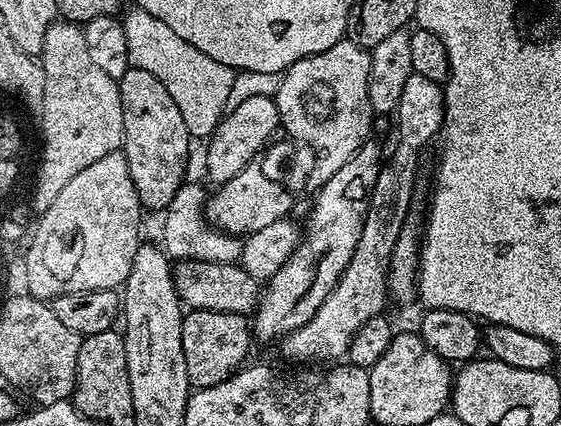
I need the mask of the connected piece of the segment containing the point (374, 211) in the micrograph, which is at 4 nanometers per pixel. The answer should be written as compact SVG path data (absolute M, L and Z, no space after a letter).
M413 72L406 79L405 88L402 89L401 100L394 112L396 119L396 145L392 155L381 164L378 180L375 181L369 195L367 215L363 221L362 236L358 239L358 245L350 259L349 265L340 275L336 282L335 289L331 291L326 301L319 306L317 313L307 322L306 325L290 332L281 340L282 353L284 356L296 361L318 361L326 363L336 361L338 357L343 358L347 354L349 341L358 328L365 324L372 316L381 314L385 309L384 303L388 301L387 278L389 257L392 256L393 247L397 243L397 237L401 229L406 225L406 215L412 203L416 173L418 171L418 157L420 151L432 140L439 136L444 125L445 99L443 86Z

